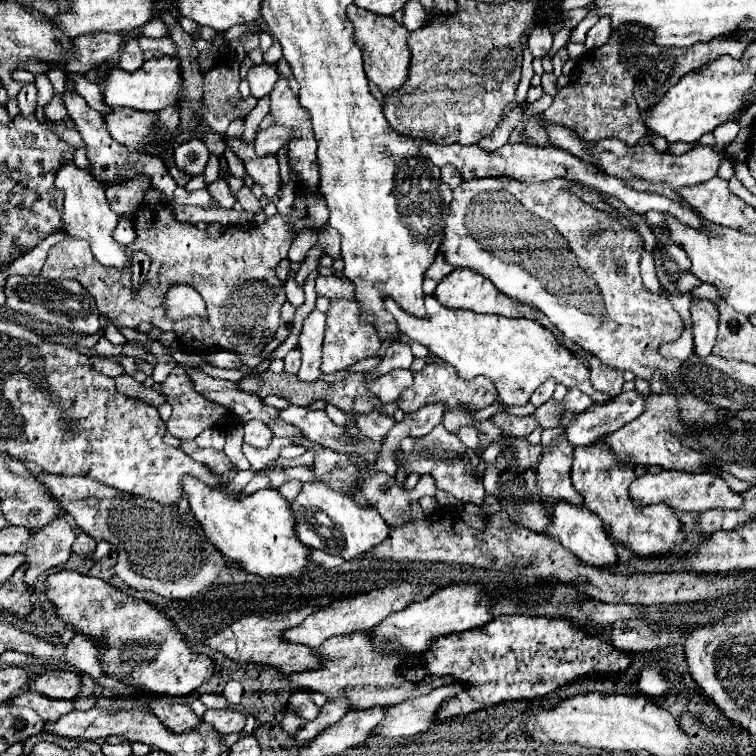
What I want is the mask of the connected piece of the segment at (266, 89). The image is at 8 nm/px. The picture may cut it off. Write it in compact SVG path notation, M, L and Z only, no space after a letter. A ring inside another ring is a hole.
M260 64L260 66L252 66L248 70L248 76L246 76L248 84L250 84L250 90L252 90L252 96L254 98L262 98L262 96L268 96L278 80L278 72L272 64Z

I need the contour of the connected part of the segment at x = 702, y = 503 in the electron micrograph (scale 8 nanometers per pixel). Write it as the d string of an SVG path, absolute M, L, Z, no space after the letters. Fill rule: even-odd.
M662 470L660 474L644 474L630 484L630 496L636 504L642 504L642 506L664 502L674 510L688 510L688 512L706 512L712 508L740 510L744 506L744 496L738 492L732 492L720 476L714 476L710 472L690 474L690 472Z

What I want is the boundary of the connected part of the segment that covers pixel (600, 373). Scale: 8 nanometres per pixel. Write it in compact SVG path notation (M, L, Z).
M582 352L584 360L588 362L588 368L590 368L590 382L596 390L600 392L606 392L610 398L618 396L620 390L622 390L622 384L624 384L624 378L620 372L604 366L596 356L590 356L586 352Z

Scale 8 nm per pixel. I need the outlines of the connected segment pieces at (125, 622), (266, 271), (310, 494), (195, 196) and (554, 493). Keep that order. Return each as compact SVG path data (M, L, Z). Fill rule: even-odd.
M62 570L62 572L50 574L46 582L48 582L48 598L58 608L56 614L66 624L74 626L76 632L90 634L92 638L100 640L100 644L104 646L102 662L104 662L104 672L108 676L118 676L120 680L126 680L128 684L144 692L154 692L160 696L186 696L192 690L196 690L196 686L210 680L210 676L214 674L214 660L210 656L194 652L192 646L186 642L184 634L178 630L176 622L170 620L164 612L160 612L154 604L132 598L104 580L86 576L80 572Z
M298 190L292 212L288 216L272 216L266 220L262 230L236 226L228 228L222 238L212 240L204 230L192 224L182 224L174 220L170 208L154 206L140 208L136 212L136 240L126 246L132 254L134 250L144 250L150 260L150 280L146 286L132 296L130 292L130 268L118 272L116 268L106 268L90 256L90 246L86 240L66 236L62 242L54 244L42 266L42 278L78 280L96 300L102 314L114 316L122 326L138 326L140 322L152 322L160 330L174 330L182 334L180 340L200 340L204 348L226 348L238 354L258 354L264 344L268 344L280 322L280 306L286 300L284 284L276 278L274 268L280 260L288 256L292 238L302 228L322 228L328 220L328 208L318 190ZM188 284L204 298L206 318L198 320L170 320L164 308L164 296L168 286Z
M314 478L312 482L302 482L302 488L298 496L290 502L290 508L296 520L294 532L306 546L320 548L328 554L338 554L344 560L352 560L368 552L388 536L388 526L374 508L360 506L350 492L334 490L320 478ZM322 516L328 518L328 526L326 518L322 520Z
M66 90L62 94L62 100L64 100L64 106L66 106L70 118L74 120L78 132L82 134L82 138L84 138L84 142L88 146L86 154L88 154L88 160L92 164L92 174L98 180L104 180L104 182L124 182L124 180L132 180L136 176L148 176L152 180L152 186L158 188L158 190L162 190L166 194L166 200L170 204L190 204L190 206L202 206L202 208L220 208L220 204L208 194L206 188L198 190L198 192L188 192L184 186L178 186L174 182L174 178L170 176L168 168L160 162L160 158L150 156L150 154L148 156L142 154L142 160L140 158L136 160L136 156L128 148L124 148L122 144L118 144L116 140L112 140L112 136L108 134L108 130L106 130L106 126L102 122L102 114L96 112L96 110L92 110L80 94Z
M558 426L554 430L542 430L542 448L544 454L538 462L538 486L540 496L548 508L554 502L566 500L570 504L582 504L582 496L576 492L570 480L570 466L572 466L572 452L574 446L568 444L566 436L562 434L564 428Z

